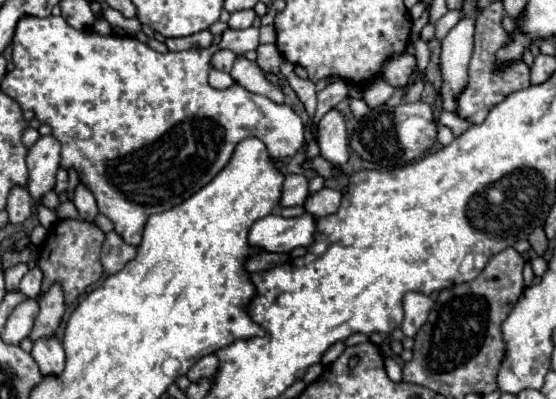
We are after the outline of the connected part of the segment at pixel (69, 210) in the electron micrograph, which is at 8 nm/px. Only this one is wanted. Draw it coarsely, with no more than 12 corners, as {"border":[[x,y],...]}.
{"border":[[70,200],[55,210],[59,220],[71,218],[82,221]]}

